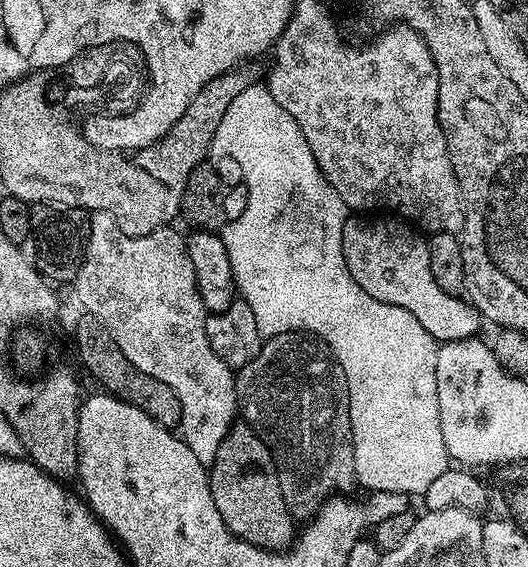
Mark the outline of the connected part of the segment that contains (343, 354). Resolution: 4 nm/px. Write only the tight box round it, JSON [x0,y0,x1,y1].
[212,82,450,496]

